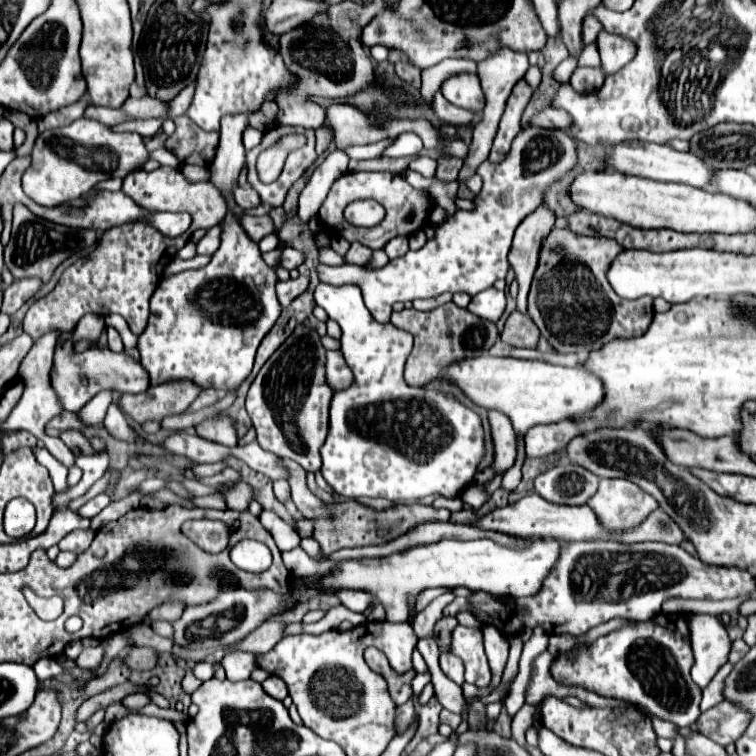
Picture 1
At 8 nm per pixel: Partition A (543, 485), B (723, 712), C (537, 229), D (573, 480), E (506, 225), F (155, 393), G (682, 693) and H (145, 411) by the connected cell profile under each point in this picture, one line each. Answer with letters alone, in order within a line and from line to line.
A D
B
C
E
F H
G

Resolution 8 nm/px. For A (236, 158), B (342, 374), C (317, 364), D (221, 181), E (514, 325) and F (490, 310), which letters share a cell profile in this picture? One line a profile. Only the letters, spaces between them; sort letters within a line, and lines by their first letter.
A D
B
C
E
F

